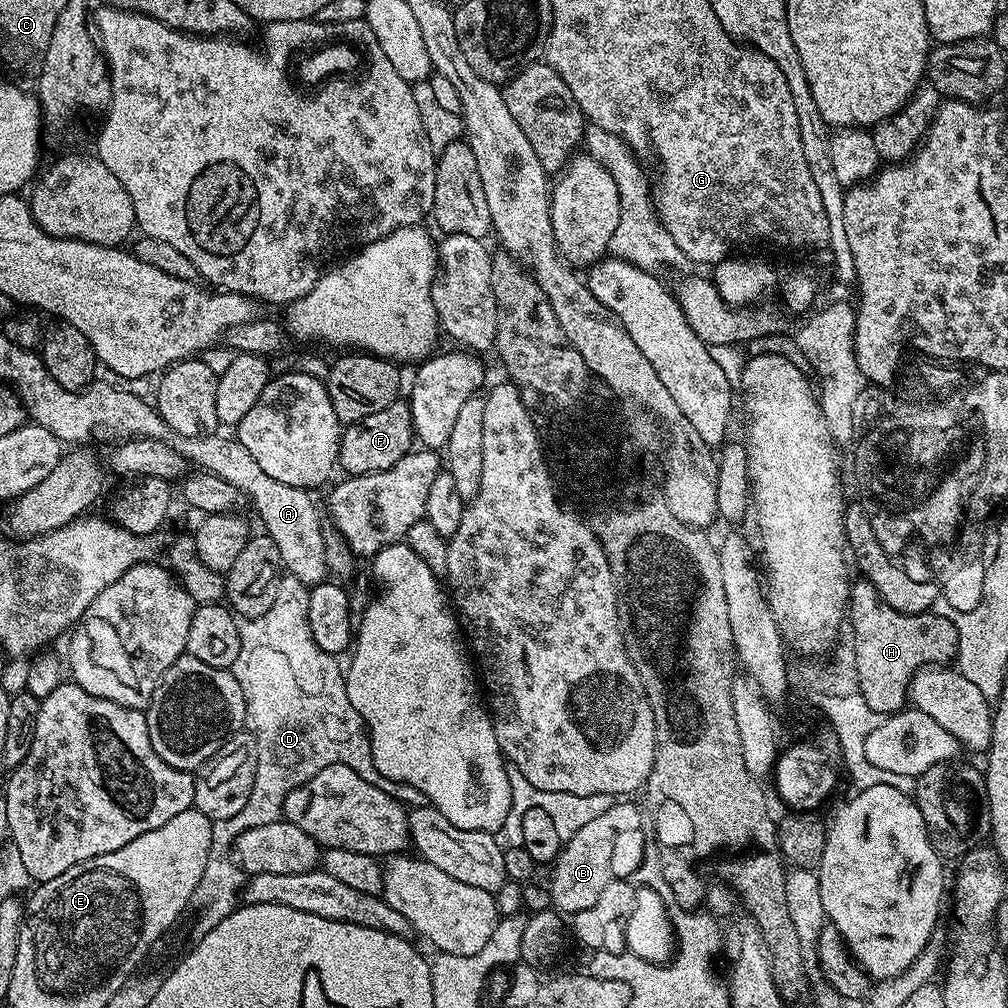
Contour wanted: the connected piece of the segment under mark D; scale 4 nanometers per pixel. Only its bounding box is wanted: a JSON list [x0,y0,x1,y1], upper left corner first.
[192,574,429,937]

